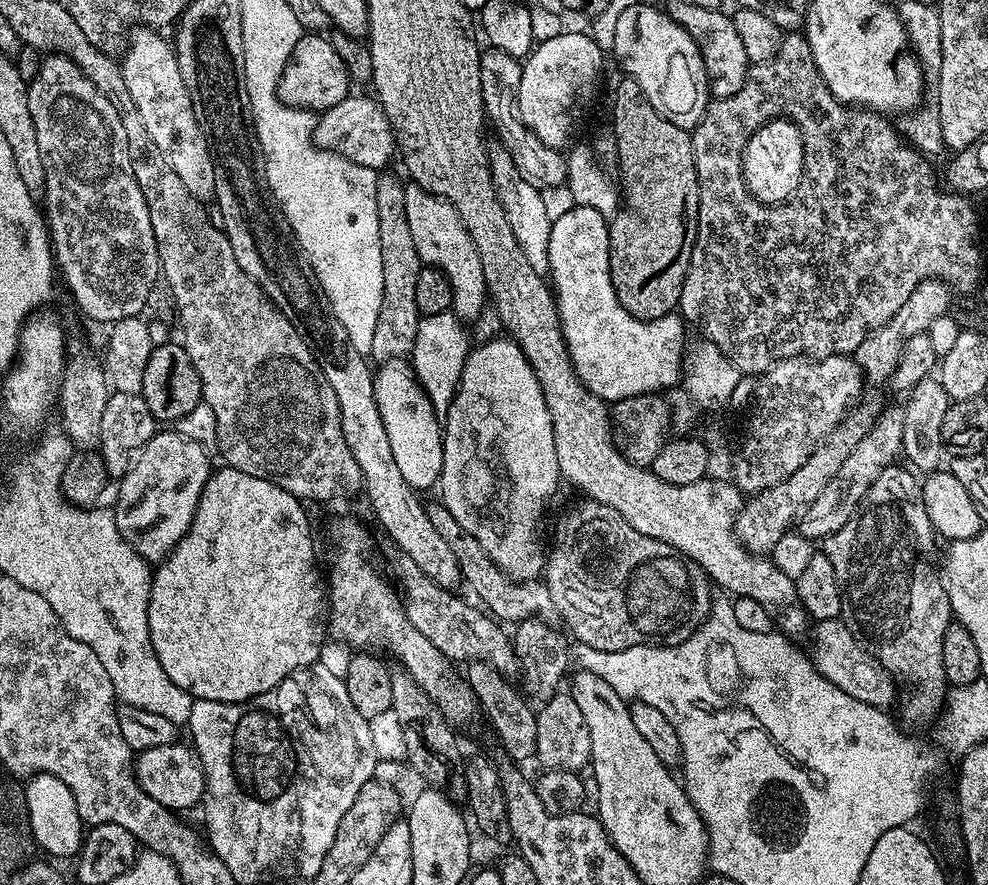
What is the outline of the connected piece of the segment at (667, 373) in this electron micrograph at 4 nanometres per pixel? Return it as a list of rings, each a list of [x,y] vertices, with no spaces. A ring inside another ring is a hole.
[[[575,205],[574,208],[559,213],[552,221],[552,229],[550,230],[550,266],[548,267],[548,276],[550,277],[550,287],[556,297],[556,305],[558,306],[558,314],[560,315],[560,325],[562,326],[562,334],[566,338],[566,346],[570,358],[574,362],[574,370],[578,374],[581,382],[588,387],[594,395],[605,402],[615,402],[625,400],[626,398],[634,398],[641,396],[647,392],[663,393],[665,390],[671,390],[677,387],[682,380],[682,369],[686,364],[686,341],[684,342],[684,328],[686,324],[679,315],[673,314],[663,316],[657,320],[639,320],[634,318],[622,306],[622,302],[618,302],[618,294],[614,290],[614,282],[610,278],[610,238],[608,237],[609,221],[602,218],[602,214],[598,214],[598,210],[590,210],[590,206]]]

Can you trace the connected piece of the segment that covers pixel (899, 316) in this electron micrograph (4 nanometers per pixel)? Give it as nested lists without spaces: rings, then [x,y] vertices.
[[[924,280],[920,283],[890,322],[872,332],[865,342],[858,346],[854,359],[861,371],[865,373],[865,377],[871,383],[872,381],[882,382],[886,378],[891,379],[900,364],[905,346],[918,334],[928,332],[934,320],[949,313],[950,298],[952,298],[951,289],[943,281]]]

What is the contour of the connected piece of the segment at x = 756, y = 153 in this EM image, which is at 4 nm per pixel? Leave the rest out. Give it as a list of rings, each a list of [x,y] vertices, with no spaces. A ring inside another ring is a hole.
[[[771,120],[746,142],[744,181],[754,199],[766,206],[779,206],[798,190],[804,173],[804,143],[796,124],[788,120]]]

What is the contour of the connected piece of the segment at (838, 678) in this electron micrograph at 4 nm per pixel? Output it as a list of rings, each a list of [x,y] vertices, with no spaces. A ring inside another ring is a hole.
[[[843,619],[815,621],[811,636],[810,659],[816,665],[816,670],[830,682],[834,682],[834,686],[846,690],[850,698],[858,698],[858,702],[866,702],[875,708],[888,710],[891,709],[892,703],[892,707],[897,703],[898,692],[896,696],[897,685],[894,683],[894,677],[865,650]]]

